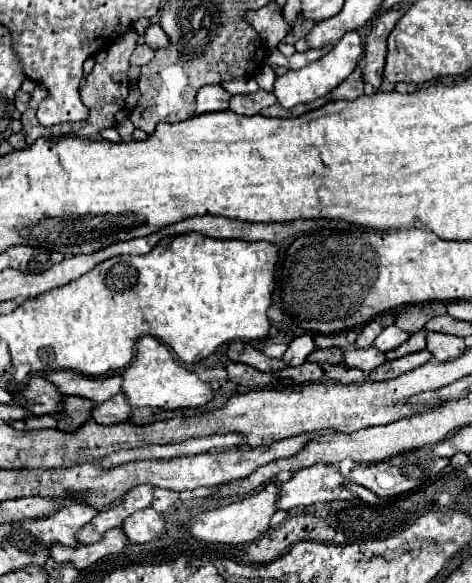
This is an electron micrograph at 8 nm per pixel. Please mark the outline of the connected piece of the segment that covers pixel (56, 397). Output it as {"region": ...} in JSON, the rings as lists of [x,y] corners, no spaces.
{"region":[[[32,376],[28,388],[16,394],[16,402],[28,408],[34,416],[62,412],[62,392],[44,376]]]}

